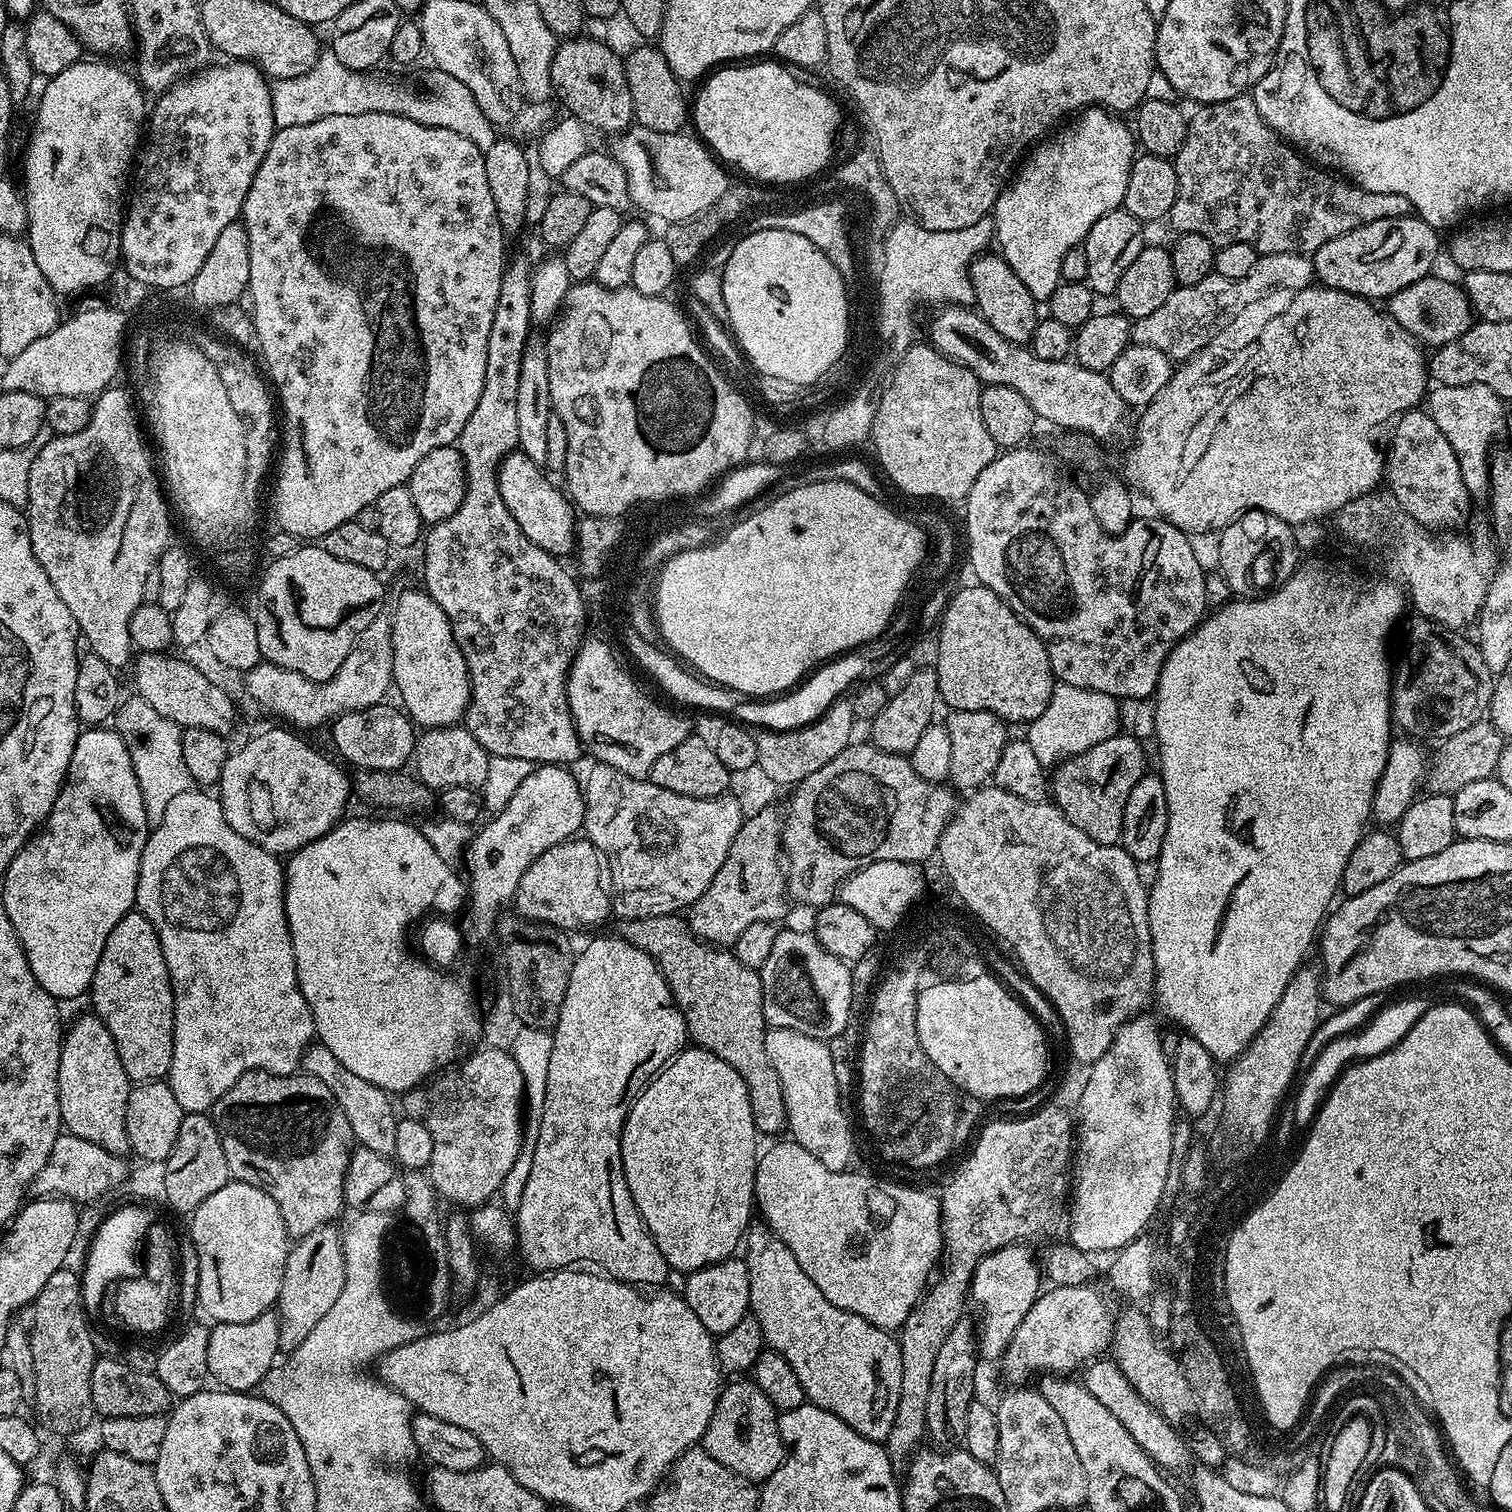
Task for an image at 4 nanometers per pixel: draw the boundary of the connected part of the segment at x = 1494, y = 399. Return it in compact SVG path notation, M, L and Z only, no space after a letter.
M1441 384L1427 393L1426 408L1434 418L1434 422L1438 422L1438 430L1446 434L1446 442L1454 446L1454 454L1458 458L1458 466L1462 470L1462 478L1466 482L1469 496L1487 497L1490 492L1488 482L1490 453L1494 448L1492 443L1504 432L1505 401L1501 400L1498 394L1494 394L1490 386Z

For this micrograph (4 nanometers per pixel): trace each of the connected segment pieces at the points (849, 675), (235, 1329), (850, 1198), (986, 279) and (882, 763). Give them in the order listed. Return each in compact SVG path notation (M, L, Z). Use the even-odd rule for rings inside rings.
M851 652L827 661L818 669L815 669L796 688L770 699L739 699L739 693L728 690L724 694L723 713L732 714L731 717L739 723L750 726L760 724L756 726L769 731L788 731L794 728L802 728L817 720L829 706L835 704L842 695L845 695L862 678L860 676L865 668L868 668L868 662L861 655Z
M272 1310L263 1312L250 1322L216 1324L209 1331L206 1346L209 1377L217 1380L221 1389L230 1392L252 1392L255 1384L256 1387L263 1385L264 1375L277 1363L276 1356L280 1352L279 1325L280 1318Z
M784 1139L769 1143L772 1145L765 1152L763 1149L756 1161L754 1204L759 1215L760 1212L764 1215L763 1223L798 1258L798 1266L806 1270L806 1278L834 1306L858 1314L879 1328L899 1330L924 1295L944 1251L939 1199L920 1188L891 1184L864 1172L835 1172L822 1166L810 1150L795 1140Z
M988 255L977 256L968 268L968 277L972 280L972 289L976 295L975 311L980 313L983 320L990 322L990 326L994 326L994 330L998 330L998 334L1002 334L1002 338L1015 344L1027 345L1036 329L1038 302L1032 297L1030 290L1026 290L1026 286L1022 286L1022 278L1018 278L1018 274L1014 274L1014 270L1010 270L1010 266L1004 261L1003 256Z
M853 742L848 745L846 750L842 750L842 754L838 754L838 758L834 758L830 762L826 762L826 766L822 766L822 770L814 770L814 774L810 774L810 778L806 778L802 783L795 785L792 801L788 804L788 812L784 816L784 831L782 833L782 852L786 857L786 888L790 893L791 899L796 900L800 904L809 904L812 910L819 910L826 904L831 904L837 899L841 884L848 877L853 876L859 868L870 866L879 860L886 862L906 862L907 864L923 865L923 860L928 860L937 855L940 847L940 839L946 830L948 823L952 821L956 815L958 807L957 793L951 787L945 786L943 783L927 781L925 778L919 777L915 773L911 759L907 755L899 756L893 752L887 752L881 748L877 748L871 742L859 744Z

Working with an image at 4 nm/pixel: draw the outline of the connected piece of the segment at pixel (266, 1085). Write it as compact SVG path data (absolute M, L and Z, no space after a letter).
M247 1072L218 1098L210 1115L216 1123L231 1179L258 1186L258 1190L270 1194L270 1198L278 1202L289 1237L299 1238L332 1224L335 1216L345 1211L344 1179L354 1151L354 1137L346 1114L342 1114L342 1106L338 1106L334 1094L330 1094L318 1078L307 1074L279 1076Z

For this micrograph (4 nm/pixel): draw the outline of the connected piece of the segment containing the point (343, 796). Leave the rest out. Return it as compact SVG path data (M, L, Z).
M284 726L276 727L280 728L266 730L250 739L240 750L236 751L235 749L232 753L229 753L226 764L222 768L222 778L218 785L218 799L223 807L223 814L226 815L226 822L229 822L232 830L237 831L238 834L248 841L262 846L267 852L272 852L279 856L289 856L293 852L297 852L302 846L309 845L310 842L324 837L333 825L339 823L345 817L346 812L344 812L344 808L347 806L348 800L351 801L352 798L351 779L340 768L342 766L337 761L334 761L334 763L328 757L322 756L318 751L310 747L304 739L300 738L298 736L300 735L299 733Z

